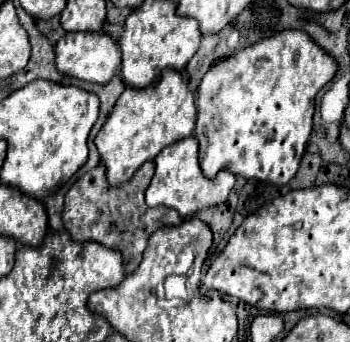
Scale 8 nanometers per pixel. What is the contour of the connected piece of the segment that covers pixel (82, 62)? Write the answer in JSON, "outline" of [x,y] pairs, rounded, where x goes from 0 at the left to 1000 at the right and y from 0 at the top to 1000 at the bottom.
{"outline":[[[191,94],[157,129],[157,187],[180,216],[214,222],[226,234],[306,246],[346,187],[346,146],[323,123],[323,111],[300,94]]]}

